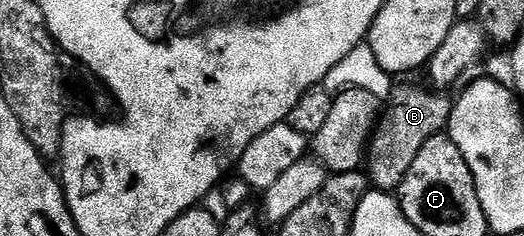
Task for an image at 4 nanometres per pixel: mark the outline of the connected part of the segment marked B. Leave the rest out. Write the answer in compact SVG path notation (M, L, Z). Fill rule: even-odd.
M400 86L393 89L392 96L379 117L377 126L367 146L366 173L369 183L384 193L393 193L400 187L415 157L426 140L443 133L452 115L453 99L439 89L427 90L424 86Z

